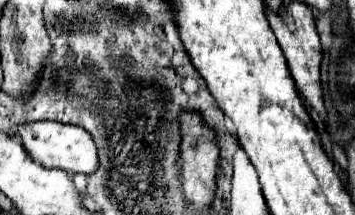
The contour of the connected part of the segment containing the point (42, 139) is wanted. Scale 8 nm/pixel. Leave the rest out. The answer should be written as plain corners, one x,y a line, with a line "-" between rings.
34,121
34,123
18,125
18,135
30,157
44,167
64,169
68,173
92,173
96,171
96,167
100,167
96,143
92,135
82,127
64,125
56,121

